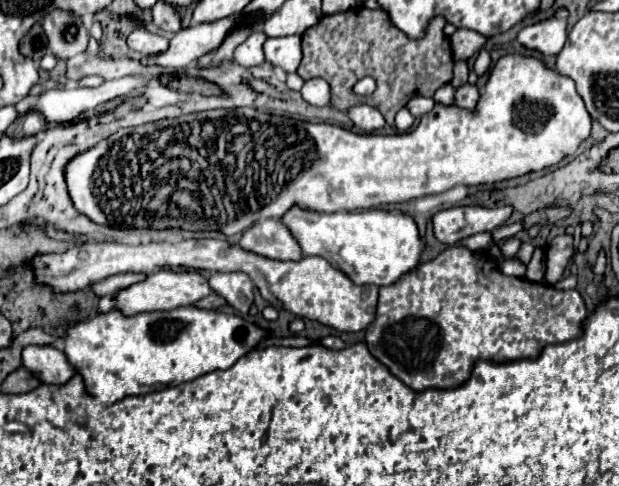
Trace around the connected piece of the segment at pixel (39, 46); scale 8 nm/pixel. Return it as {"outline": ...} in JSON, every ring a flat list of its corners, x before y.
{"outline":[[36,23,28,31,28,35,24,35,24,39,20,43,20,53,24,57,34,59,36,63,44,57,44,53,46,53,46,37,44,37,44,29,42,29,40,23]]}

